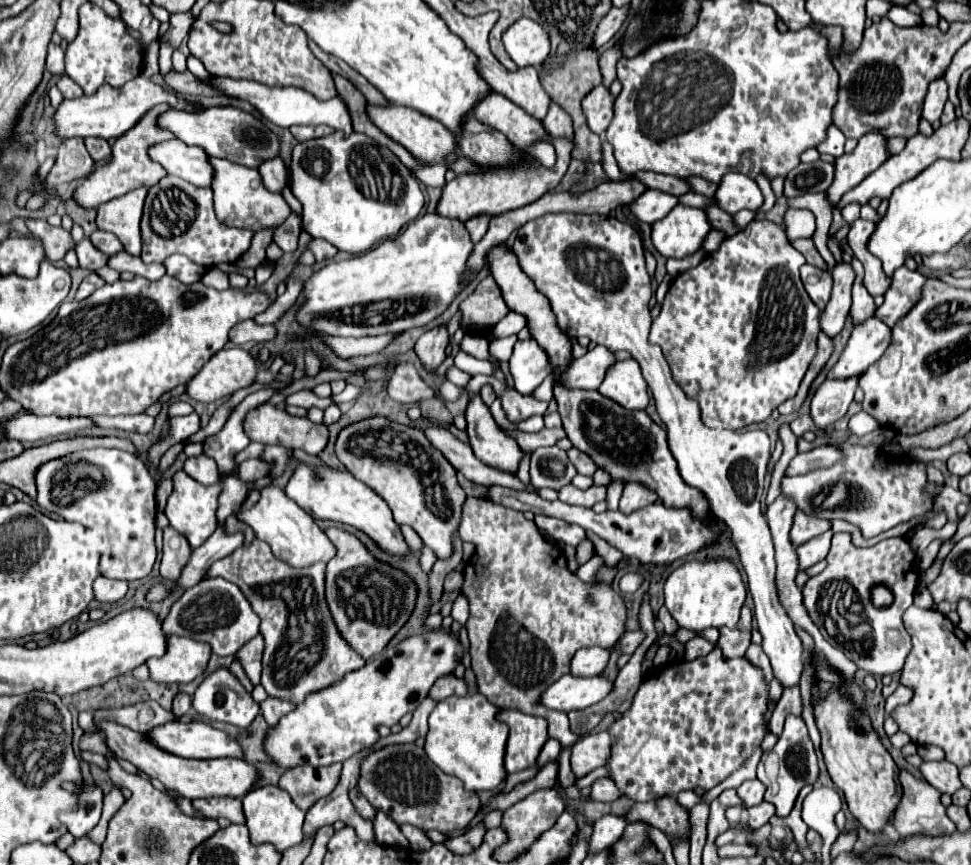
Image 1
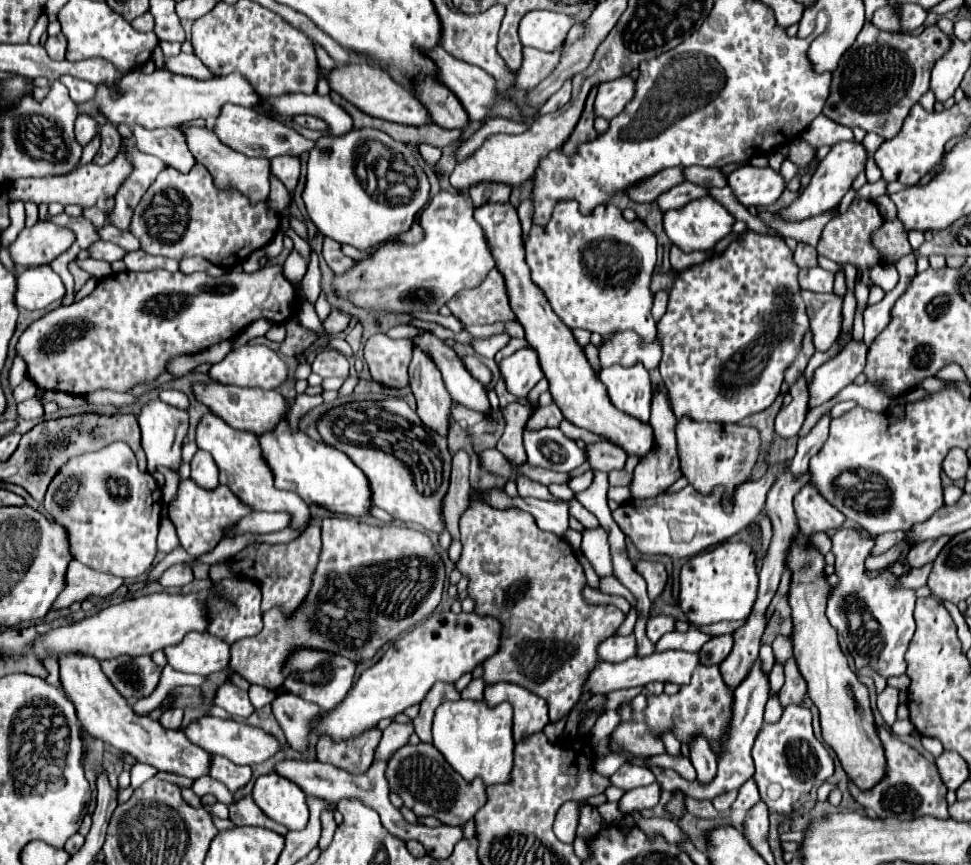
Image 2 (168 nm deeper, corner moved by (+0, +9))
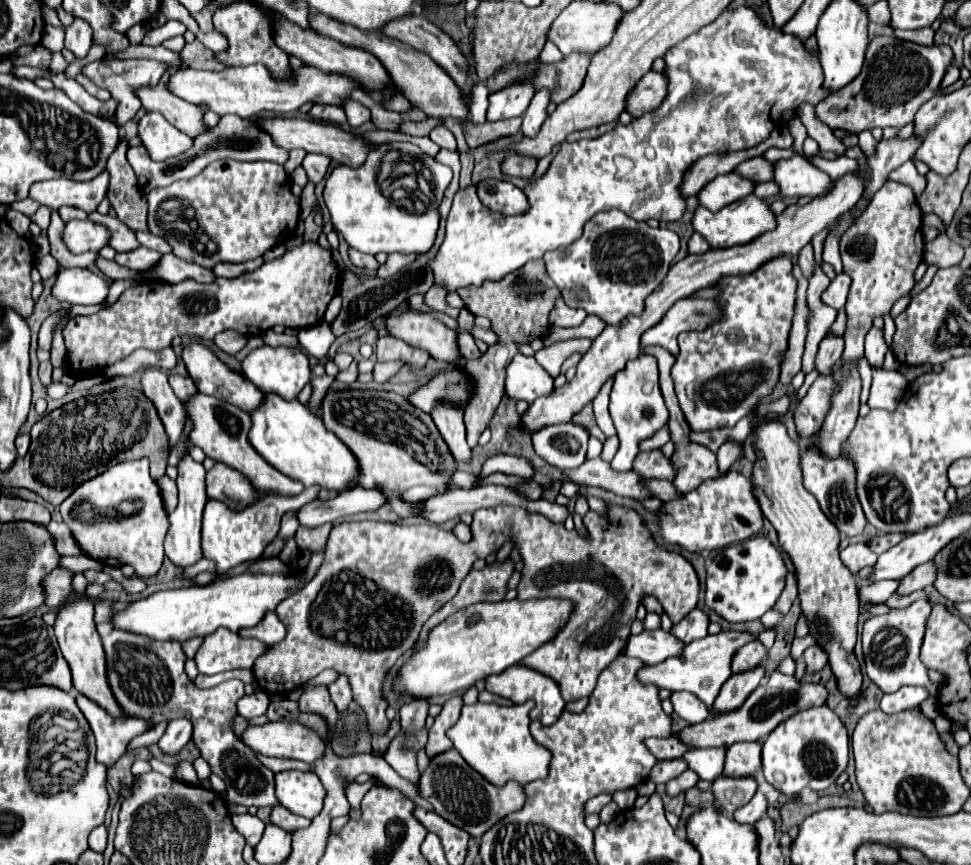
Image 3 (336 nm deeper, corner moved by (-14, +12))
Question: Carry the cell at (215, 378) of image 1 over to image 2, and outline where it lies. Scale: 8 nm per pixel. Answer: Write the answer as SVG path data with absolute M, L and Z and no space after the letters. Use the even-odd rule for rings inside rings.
M242 345L232 349L220 363L214 363L208 371L212 381L230 383L238 387L260 387L260 389L276 389L286 379L286 363L264 345Z

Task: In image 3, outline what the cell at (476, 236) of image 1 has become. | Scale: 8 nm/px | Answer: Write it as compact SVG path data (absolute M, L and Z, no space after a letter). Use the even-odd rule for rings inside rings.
M510 154L504 164L502 170L510 176L522 176L522 178L530 178L536 172L538 160L532 156L524 156L524 154Z

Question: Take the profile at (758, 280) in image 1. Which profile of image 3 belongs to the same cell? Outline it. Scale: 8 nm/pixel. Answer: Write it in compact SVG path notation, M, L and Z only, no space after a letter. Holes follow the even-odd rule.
M772 260L772 264L764 264L764 268L760 268L760 272L752 272L752 276L736 276L736 280L724 280L724 284L718 284L722 290L718 302L722 306L724 318L704 332L686 332L678 336L680 354L672 368L672 378L680 408L690 430L706 432L734 426L740 418L748 416L758 406L758 402L778 384L780 360L788 346L788 332L794 316L796 286L798 282L792 276L792 260Z

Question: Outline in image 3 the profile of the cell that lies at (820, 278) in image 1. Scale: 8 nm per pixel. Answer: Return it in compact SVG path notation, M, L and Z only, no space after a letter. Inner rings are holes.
M842 272L842 274L838 274L832 282L830 282L830 286L822 292L822 302L826 304L826 306L830 306L830 308L834 308L834 310L840 310L840 308L844 308L844 304L846 304L846 298L848 298L848 290L850 290L850 280L848 280L848 276Z

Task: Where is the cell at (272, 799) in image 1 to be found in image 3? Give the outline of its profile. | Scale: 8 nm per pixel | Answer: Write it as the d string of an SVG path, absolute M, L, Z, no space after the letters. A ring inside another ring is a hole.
M278 772L276 774L276 796L284 808L292 814L314 818L320 814L326 788L322 786L316 772Z

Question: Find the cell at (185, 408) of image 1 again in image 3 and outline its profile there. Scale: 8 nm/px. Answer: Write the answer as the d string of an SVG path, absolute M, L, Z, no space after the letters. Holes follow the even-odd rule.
M170 374L170 376L168 376L168 382L170 382L174 394L176 394L180 400L188 400L188 396L192 396L192 392L196 392L196 386L194 386L194 382L192 382L190 376Z

